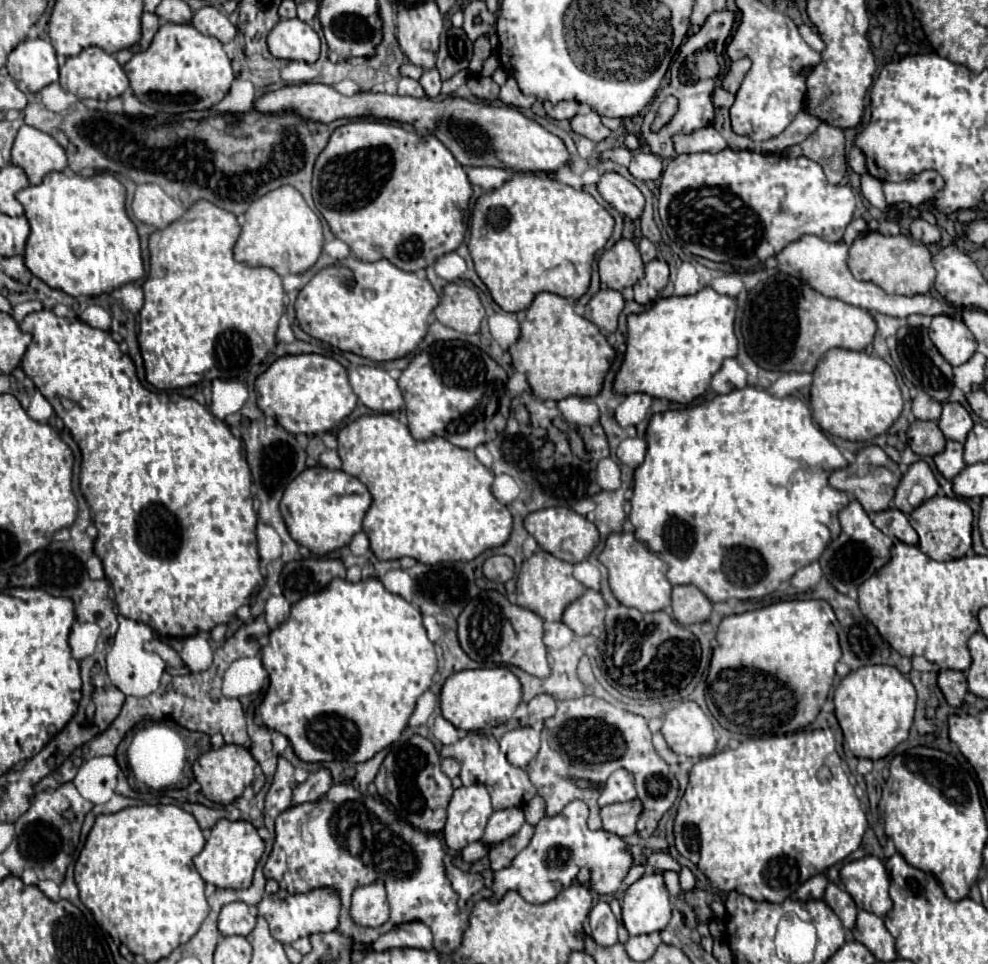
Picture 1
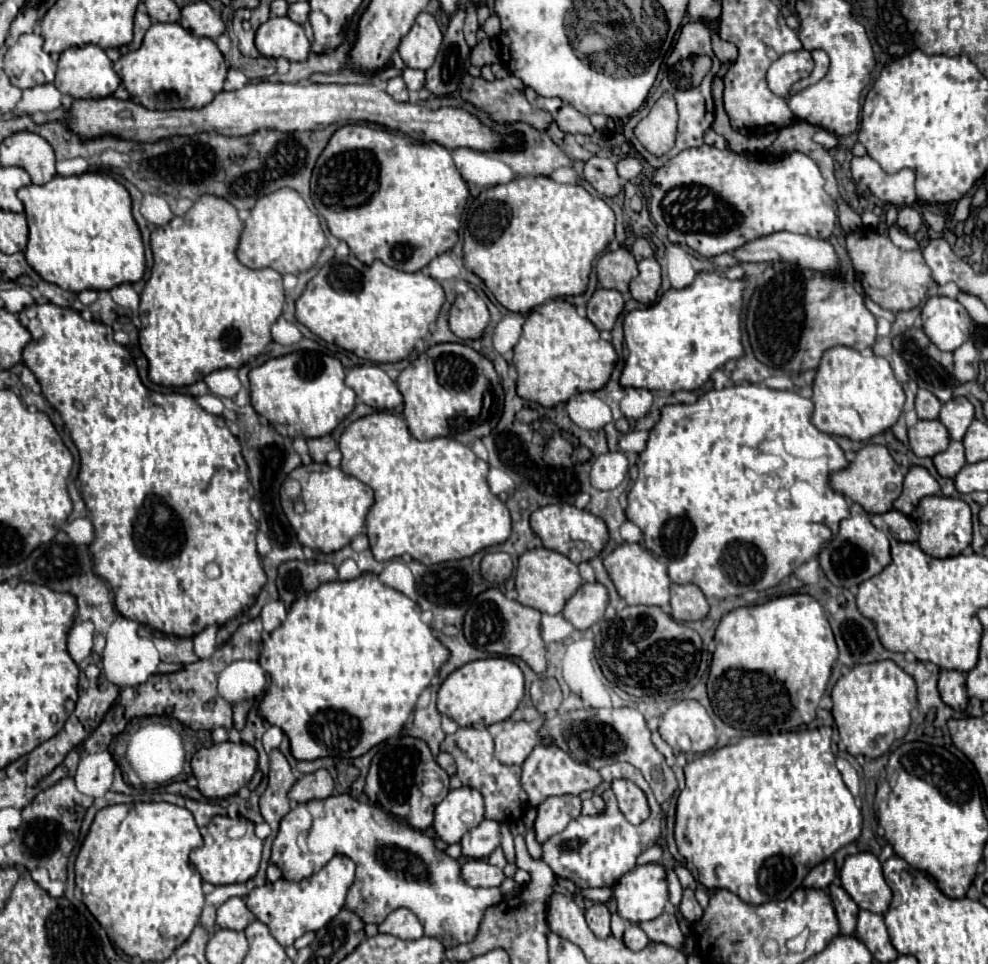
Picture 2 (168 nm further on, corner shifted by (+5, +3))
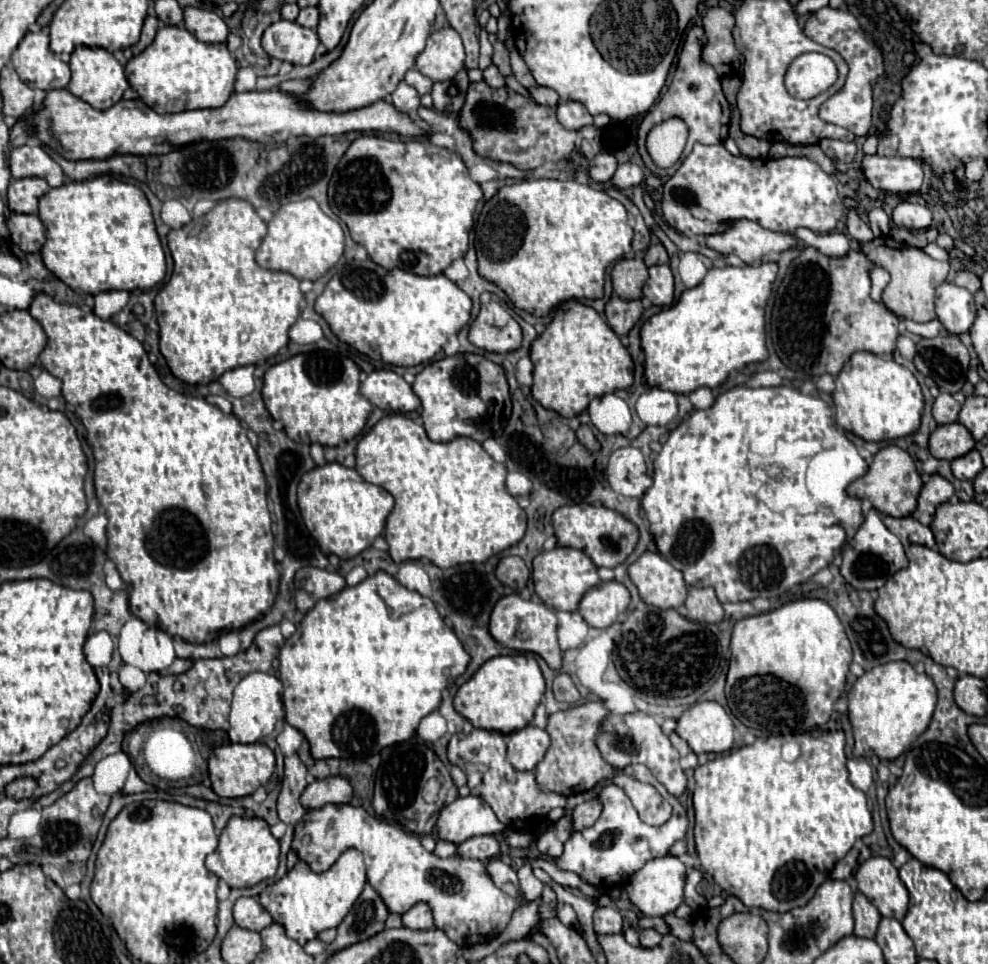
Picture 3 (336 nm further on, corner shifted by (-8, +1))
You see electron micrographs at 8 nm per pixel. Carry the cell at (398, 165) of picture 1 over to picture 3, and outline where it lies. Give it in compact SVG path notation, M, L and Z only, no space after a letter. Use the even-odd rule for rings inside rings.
M436 133L436 145L362 135L334 171L328 187L332 211L348 225L352 239L366 247L370 259L386 269L398 267L416 275L438 275L454 259L466 255L474 209L482 199L478 183L496 179L496 171L488 163L466 169L460 155L448 151L454 149L448 135Z

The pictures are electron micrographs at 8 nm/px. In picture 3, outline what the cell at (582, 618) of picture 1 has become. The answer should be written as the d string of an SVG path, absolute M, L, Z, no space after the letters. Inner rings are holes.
M606 581L598 583L594 589L590 589L578 607L578 613L582 613L584 621L590 627L610 627L620 613L624 613L630 605L630 591L618 583L618 581Z

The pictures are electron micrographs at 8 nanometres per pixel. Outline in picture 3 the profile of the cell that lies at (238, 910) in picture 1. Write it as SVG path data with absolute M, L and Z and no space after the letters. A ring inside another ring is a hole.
M240 897L234 903L234 921L244 929L262 931L272 923L272 917L254 897Z

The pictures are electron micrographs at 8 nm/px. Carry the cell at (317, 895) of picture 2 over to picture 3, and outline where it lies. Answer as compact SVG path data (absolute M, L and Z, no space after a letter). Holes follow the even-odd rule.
M346 849L338 857L338 861L322 873L314 873L308 867L308 863L298 861L294 869L290 869L280 881L268 885L260 893L260 905L274 917L276 923L284 925L288 937L304 945L306 941L316 939L320 931L340 925L340 921L352 909L354 901L360 897L364 883L366 883L366 867L362 853L356 849Z

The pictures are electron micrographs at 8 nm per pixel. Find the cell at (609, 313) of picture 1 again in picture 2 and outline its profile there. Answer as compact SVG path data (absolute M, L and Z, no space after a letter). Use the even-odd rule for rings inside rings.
M597 289L587 303L587 319L599 329L611 331L619 313L623 311L623 297L613 289Z

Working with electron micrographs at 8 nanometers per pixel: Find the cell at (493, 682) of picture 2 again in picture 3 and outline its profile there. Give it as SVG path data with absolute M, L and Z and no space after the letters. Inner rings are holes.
M532 653L526 655L500 655L482 665L470 681L466 681L456 697L454 709L466 717L474 727L498 733L514 733L524 729L532 719L546 691L542 671Z

